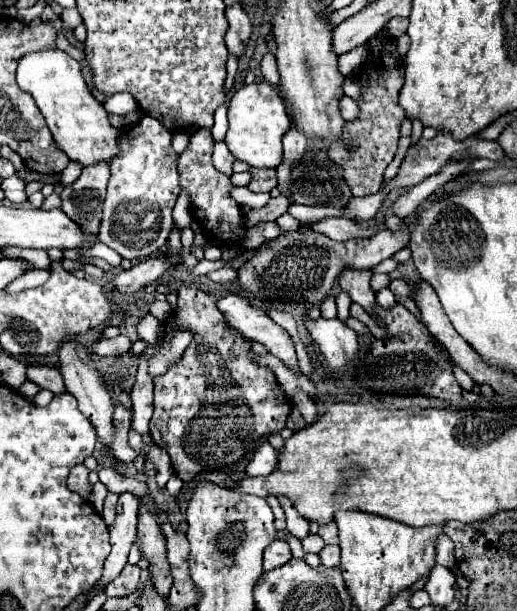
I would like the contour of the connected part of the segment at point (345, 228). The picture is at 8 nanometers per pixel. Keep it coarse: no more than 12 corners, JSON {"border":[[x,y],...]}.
{"border":[[327,218],[311,226],[335,242],[367,238],[379,228],[359,228],[347,218]]}

